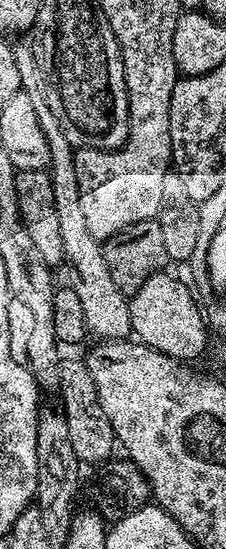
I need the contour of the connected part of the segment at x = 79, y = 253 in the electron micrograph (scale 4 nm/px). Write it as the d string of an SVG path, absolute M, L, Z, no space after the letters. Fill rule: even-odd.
M36 98L33 110L37 110L37 118L41 122L41 130L45 130L45 142L49 146L51 159L49 171L53 182L53 203L57 205L57 218L61 225L61 242L65 242L65 268L71 271L69 286L77 290L81 307L85 313L85 326L88 333L96 341L125 340L132 335L129 318L129 300L117 290L113 277L109 274L109 266L105 266L105 254L100 240L89 234L85 213L81 207L81 189L77 187L77 170L75 169L75 149L69 138L65 138L65 130L61 130L61 122L49 110L46 99Z

